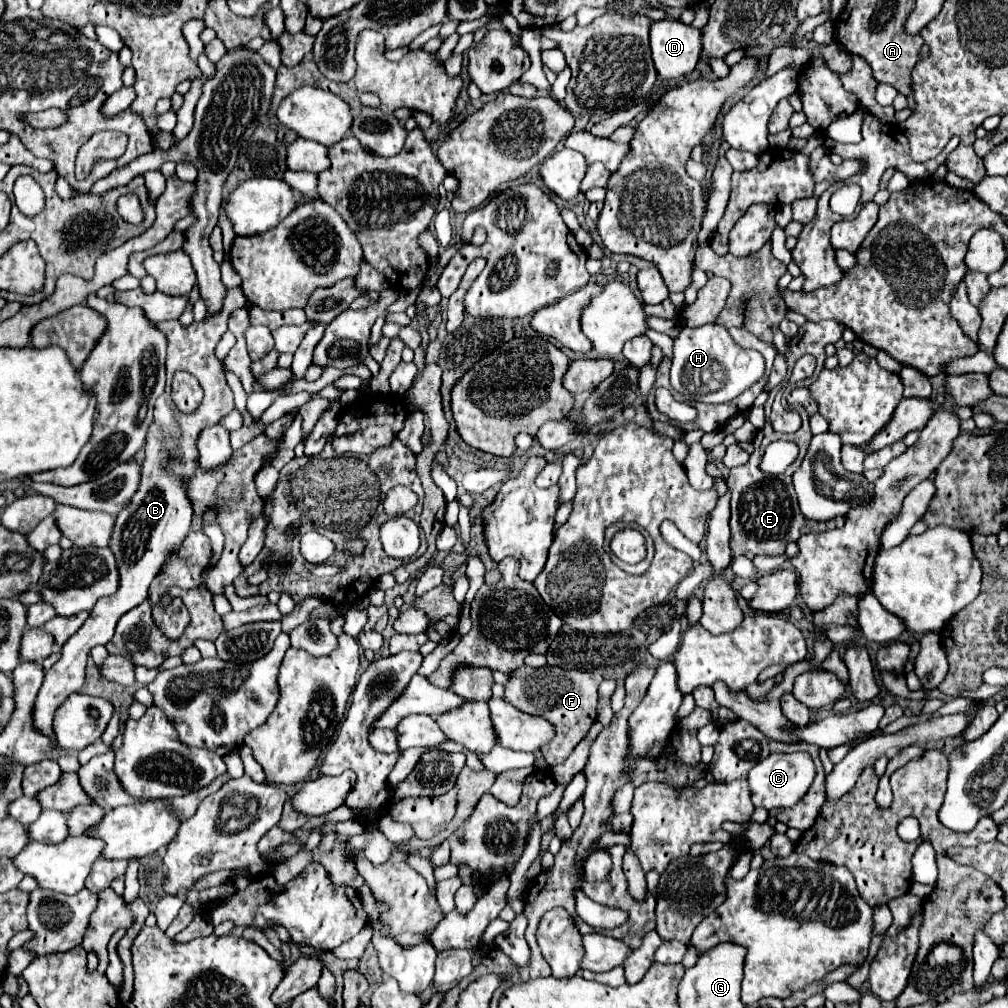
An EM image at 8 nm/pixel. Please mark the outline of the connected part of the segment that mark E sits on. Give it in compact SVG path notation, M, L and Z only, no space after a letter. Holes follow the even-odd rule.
M778 386L772 389L764 405L765 426L759 432L761 436L755 438L755 450L753 450L749 462L743 464L743 466L733 468L729 472L729 478L727 478L727 486L731 490L731 554L733 556L743 556L745 550L749 550L753 554L773 554L773 556L775 554L783 554L785 546L789 542L797 540L799 536L809 534L809 532L823 532L823 530L829 530L829 528L839 528L845 522L843 516L837 516L837 518L833 518L829 522L813 522L813 520L803 518L799 508L797 508L791 474L799 468L803 456L807 454L807 448L809 448L809 442L811 442L813 434L809 430L809 414L805 410L803 410L803 426L795 434L779 434L769 426L773 398L779 389ZM773 440L791 440L801 448L799 458L789 466L789 470L785 474L767 474L767 472L763 472L759 468L763 452L765 452L767 444L773 442Z

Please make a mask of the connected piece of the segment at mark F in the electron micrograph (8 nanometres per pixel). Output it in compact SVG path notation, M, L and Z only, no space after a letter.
M523 666L509 676L509 682L505 686L505 700L525 714L545 718L555 728L551 744L545 744L541 748L549 766L563 764L573 748L585 738L591 724L597 720L597 688L601 680L603 678L599 672L563 670L559 666L543 666L539 670Z

